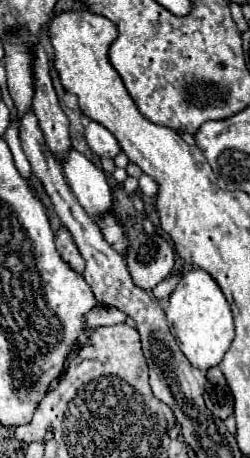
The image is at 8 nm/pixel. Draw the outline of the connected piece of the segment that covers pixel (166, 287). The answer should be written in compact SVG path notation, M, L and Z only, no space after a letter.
M182 273L177 275L172 275L162 282L160 282L154 289L153 295L156 299L161 300L165 297L169 297L171 292L175 289L175 286L178 284L179 280L182 277Z

